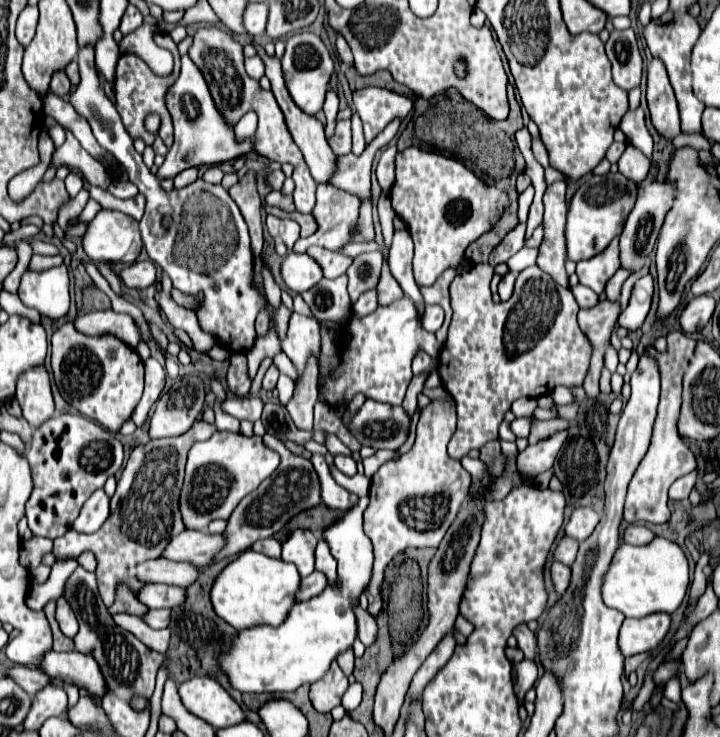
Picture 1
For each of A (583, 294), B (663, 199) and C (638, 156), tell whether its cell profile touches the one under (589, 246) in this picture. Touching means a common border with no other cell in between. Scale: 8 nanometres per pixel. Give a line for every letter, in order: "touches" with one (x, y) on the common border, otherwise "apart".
A: apart
B: touches (629, 214)
C: touches (627, 176)

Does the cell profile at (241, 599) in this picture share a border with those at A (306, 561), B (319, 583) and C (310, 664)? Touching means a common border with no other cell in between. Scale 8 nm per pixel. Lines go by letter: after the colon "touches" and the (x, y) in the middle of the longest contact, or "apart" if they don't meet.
A: touches (293, 565)
B: touches (299, 590)
C: touches (270, 625)

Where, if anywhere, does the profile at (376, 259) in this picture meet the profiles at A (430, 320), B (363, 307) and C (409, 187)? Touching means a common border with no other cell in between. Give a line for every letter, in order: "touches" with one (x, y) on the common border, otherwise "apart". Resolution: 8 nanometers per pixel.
A: apart
B: touches (363, 292)
C: apart

